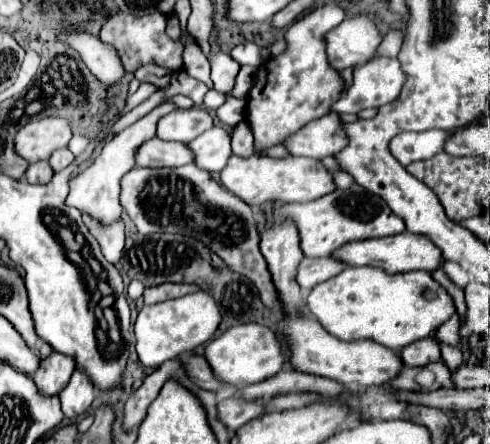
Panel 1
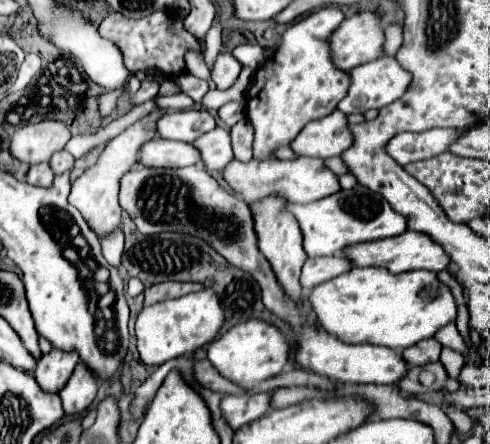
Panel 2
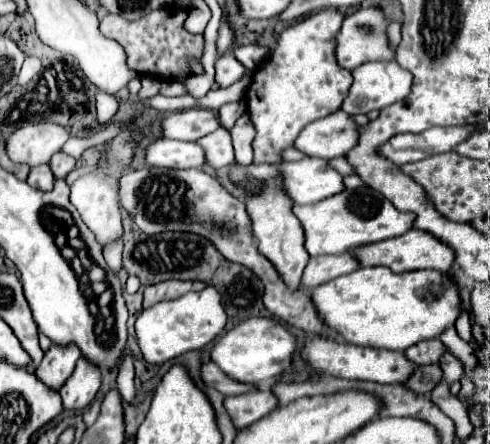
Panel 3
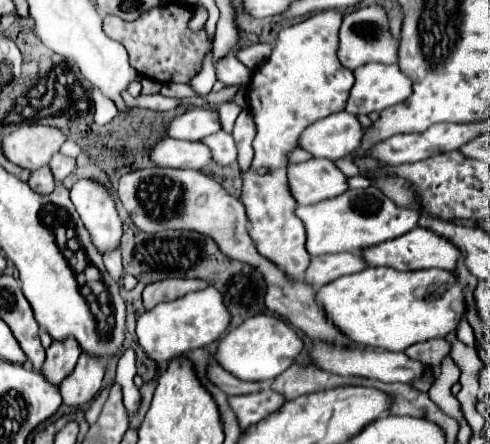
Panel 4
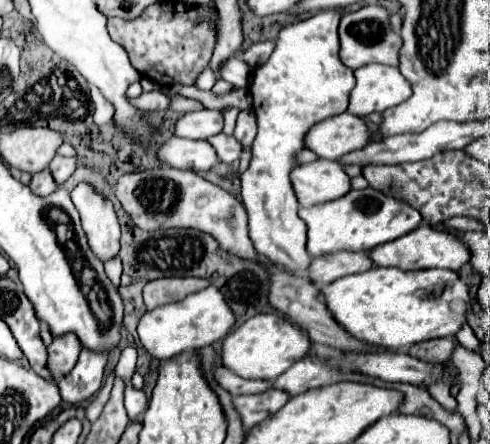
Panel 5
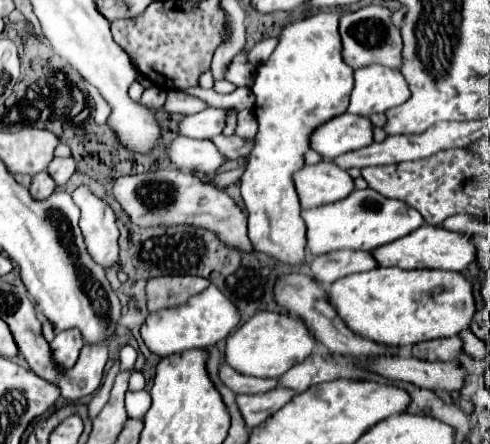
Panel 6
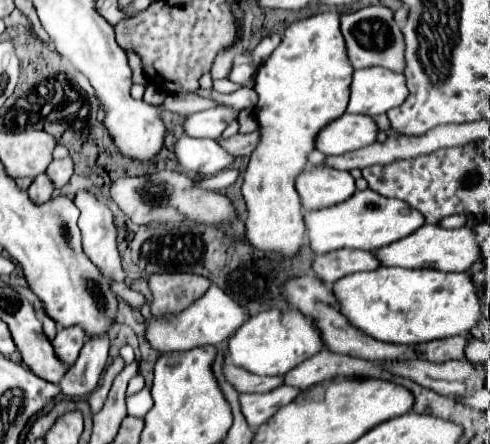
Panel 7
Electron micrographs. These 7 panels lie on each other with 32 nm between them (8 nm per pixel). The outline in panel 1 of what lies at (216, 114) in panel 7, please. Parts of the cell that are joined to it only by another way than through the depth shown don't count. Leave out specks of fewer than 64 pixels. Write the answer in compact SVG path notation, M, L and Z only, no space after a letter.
M176 108L174 112L162 116L158 120L158 128L156 128L156 136L160 140L168 140L168 142L182 142L188 144L192 142L200 132L208 130L214 126L212 116L206 110L198 110L198 108Z

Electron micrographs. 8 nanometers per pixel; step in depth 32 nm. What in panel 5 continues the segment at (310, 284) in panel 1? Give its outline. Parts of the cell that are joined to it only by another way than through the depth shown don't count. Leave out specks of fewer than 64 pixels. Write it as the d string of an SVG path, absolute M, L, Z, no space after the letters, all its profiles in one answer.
M334 252L332 256L312 258L308 280L316 288L324 288L342 276L364 272L368 268L372 268L372 262L368 260L366 252Z

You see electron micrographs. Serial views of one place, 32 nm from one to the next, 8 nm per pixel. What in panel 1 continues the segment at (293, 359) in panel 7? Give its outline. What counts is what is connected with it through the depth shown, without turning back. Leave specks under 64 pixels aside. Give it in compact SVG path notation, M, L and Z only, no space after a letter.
M242 324L242 326L228 328L224 334L220 334L218 338L206 344L204 358L210 364L214 376L220 382L230 384L234 388L244 388L248 384L266 380L268 376L274 376L276 372L280 372L286 362L280 336L260 324Z

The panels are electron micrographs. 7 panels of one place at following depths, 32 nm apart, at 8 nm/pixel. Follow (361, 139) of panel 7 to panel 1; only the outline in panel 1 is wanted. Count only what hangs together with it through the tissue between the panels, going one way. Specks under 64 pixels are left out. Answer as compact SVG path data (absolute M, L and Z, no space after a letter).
M326 114L288 136L284 146L290 156L308 156L318 160L332 156L332 152L344 148L344 132L340 132L340 124L342 120L338 114Z

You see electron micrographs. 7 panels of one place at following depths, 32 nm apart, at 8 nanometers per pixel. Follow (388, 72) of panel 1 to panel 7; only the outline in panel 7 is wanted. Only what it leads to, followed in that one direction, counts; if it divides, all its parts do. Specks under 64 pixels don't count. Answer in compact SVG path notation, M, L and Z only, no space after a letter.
M362 68L354 70L354 84L350 94L348 112L376 116L396 108L408 98L406 80L402 74L388 68Z

